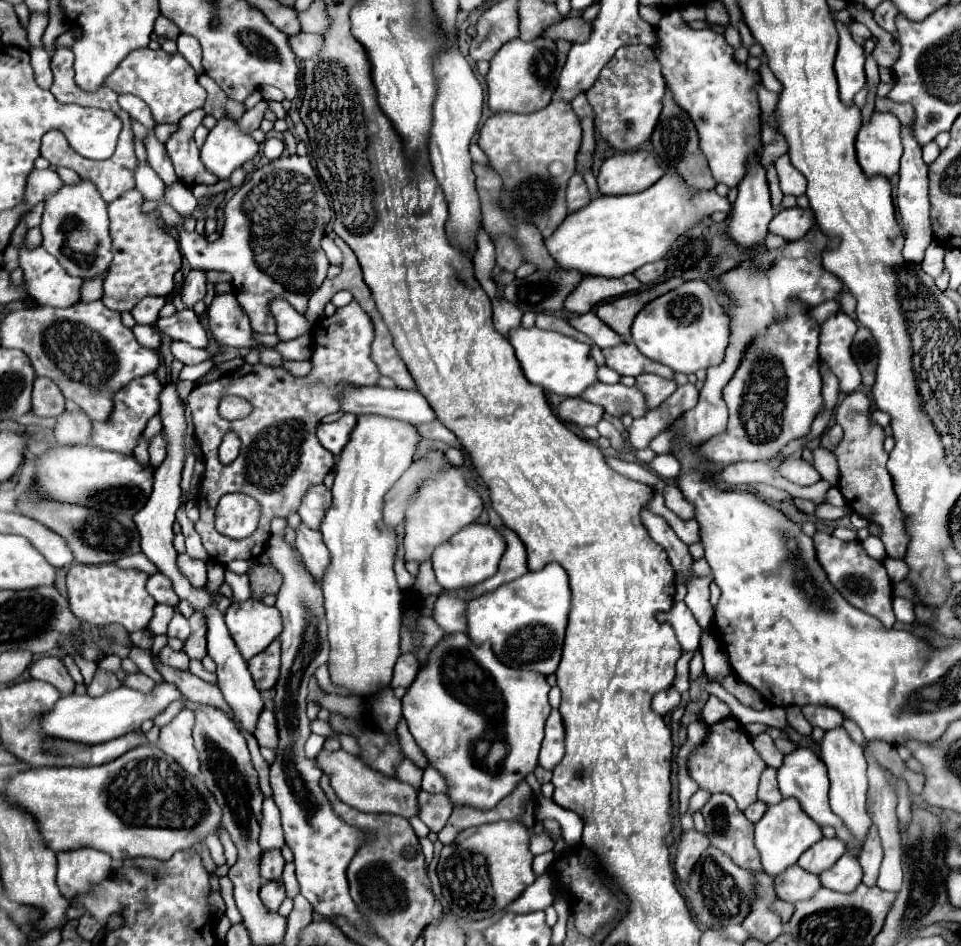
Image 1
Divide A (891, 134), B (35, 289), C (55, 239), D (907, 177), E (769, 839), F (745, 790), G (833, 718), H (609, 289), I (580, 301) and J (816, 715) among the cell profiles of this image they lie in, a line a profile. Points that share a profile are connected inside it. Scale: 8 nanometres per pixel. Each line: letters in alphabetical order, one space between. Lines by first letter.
A
B
C
D
E
F
G J
H I

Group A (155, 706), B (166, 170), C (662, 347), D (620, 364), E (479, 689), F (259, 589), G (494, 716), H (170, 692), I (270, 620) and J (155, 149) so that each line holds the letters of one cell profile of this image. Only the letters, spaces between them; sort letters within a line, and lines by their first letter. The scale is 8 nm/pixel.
A H
B J
C
D
E G
F
I

